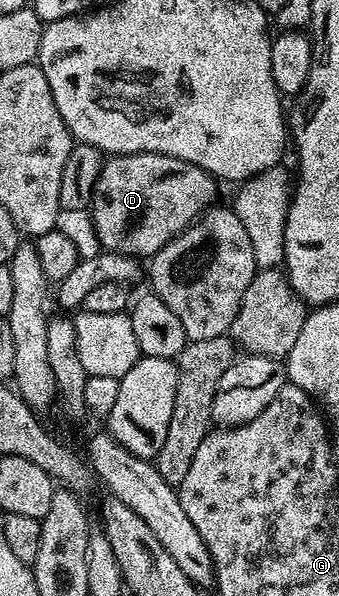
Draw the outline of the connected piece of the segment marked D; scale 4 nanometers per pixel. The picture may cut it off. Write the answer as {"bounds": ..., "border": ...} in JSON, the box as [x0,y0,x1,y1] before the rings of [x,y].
{"bounds":[88,153,219,257],"border":[[[136,153],[135,155],[115,155],[102,164],[102,172],[96,181],[92,201],[88,208],[99,248],[103,251],[115,251],[121,255],[149,257],[168,245],[168,241],[186,230],[203,211],[215,206],[219,180],[204,169],[176,157],[157,155],[156,153]]]}

